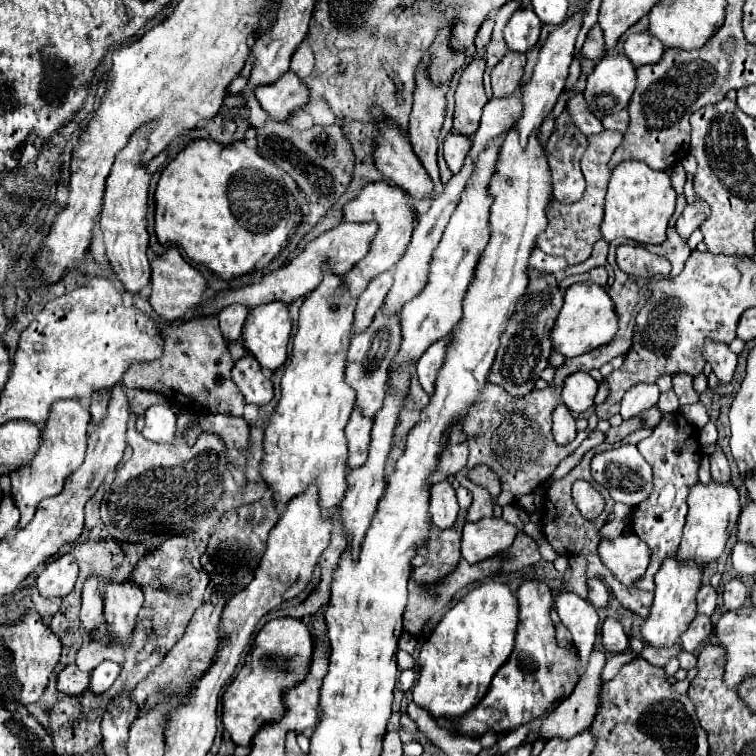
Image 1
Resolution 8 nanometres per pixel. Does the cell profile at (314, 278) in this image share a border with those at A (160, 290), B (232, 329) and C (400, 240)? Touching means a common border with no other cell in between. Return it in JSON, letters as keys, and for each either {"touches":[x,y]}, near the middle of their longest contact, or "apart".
{"A":{"touches":[190,309]},"B":{"touches":[233,304]},"C":{"touches":[368,245]}}

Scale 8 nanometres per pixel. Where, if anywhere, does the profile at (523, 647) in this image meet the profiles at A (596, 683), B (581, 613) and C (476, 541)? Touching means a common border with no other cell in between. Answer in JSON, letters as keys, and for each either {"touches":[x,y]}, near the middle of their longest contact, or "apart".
{"A":{"touches":[573,690]},"B":{"touches":[576,649]},"C":"apart"}

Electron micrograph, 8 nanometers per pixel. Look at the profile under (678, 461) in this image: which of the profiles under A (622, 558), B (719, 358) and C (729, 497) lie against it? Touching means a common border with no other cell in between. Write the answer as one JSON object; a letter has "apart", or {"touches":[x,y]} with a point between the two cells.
{"A":{"touches":[649,557]},"B":"apart","C":{"touches":[685,516]}}

